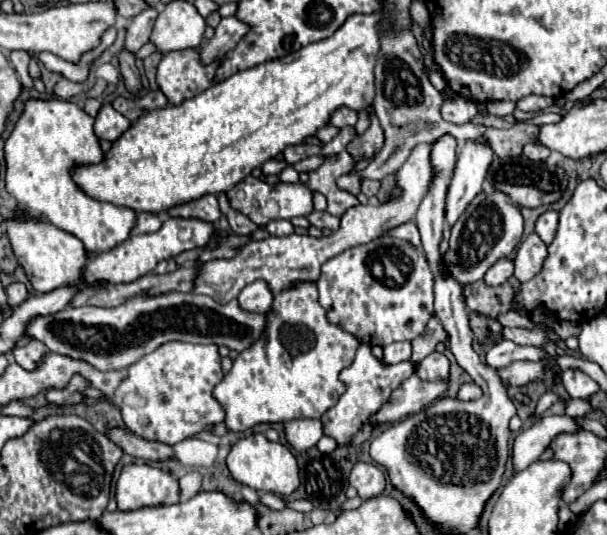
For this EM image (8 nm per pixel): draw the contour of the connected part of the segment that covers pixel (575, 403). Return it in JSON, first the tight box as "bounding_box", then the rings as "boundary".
{"bounding_box":[566,399,590,417],"boundary":[[[568,399],[566,401],[566,415],[570,417],[584,417],[590,411],[590,405],[582,399]]]}

